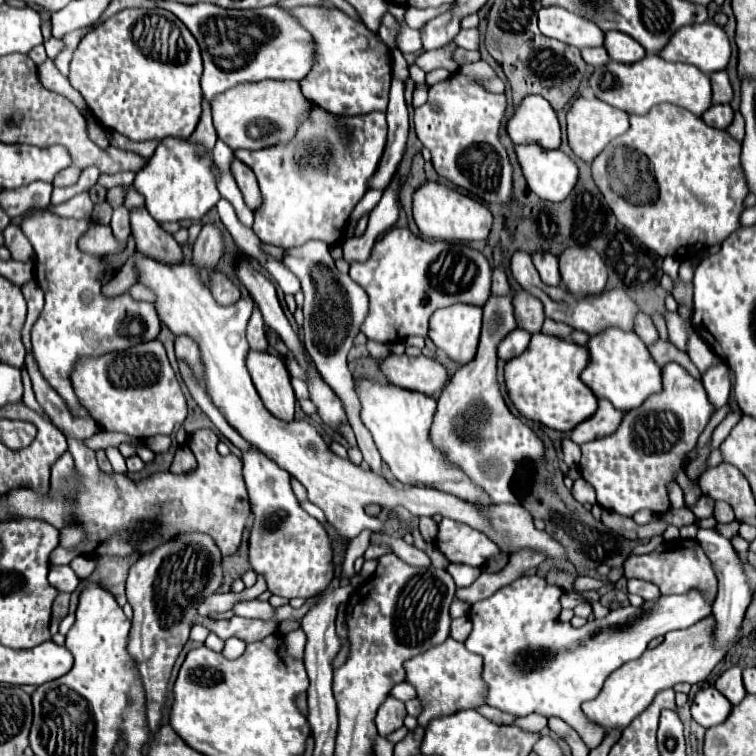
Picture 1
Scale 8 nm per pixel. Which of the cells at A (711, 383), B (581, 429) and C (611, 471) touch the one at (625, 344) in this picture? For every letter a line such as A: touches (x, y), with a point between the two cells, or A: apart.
A: apart
B: touches (611, 404)
C: touches (651, 395)

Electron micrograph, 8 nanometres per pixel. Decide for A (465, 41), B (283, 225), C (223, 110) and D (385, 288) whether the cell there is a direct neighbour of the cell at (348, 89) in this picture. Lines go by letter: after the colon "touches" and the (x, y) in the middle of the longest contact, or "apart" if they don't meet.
A: apart
B: touches (346, 115)
C: touches (304, 95)
D: apart

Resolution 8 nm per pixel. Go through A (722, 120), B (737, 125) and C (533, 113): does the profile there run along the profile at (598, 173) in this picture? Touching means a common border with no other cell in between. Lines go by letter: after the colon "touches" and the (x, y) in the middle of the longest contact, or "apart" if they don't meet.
A: touches (711, 126)
B: touches (732, 136)
C: apart

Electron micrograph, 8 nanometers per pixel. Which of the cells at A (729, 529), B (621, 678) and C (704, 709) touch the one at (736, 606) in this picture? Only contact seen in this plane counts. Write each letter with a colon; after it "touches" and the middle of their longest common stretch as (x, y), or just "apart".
A: touches (721, 534)
B: touches (713, 637)
C: apart

